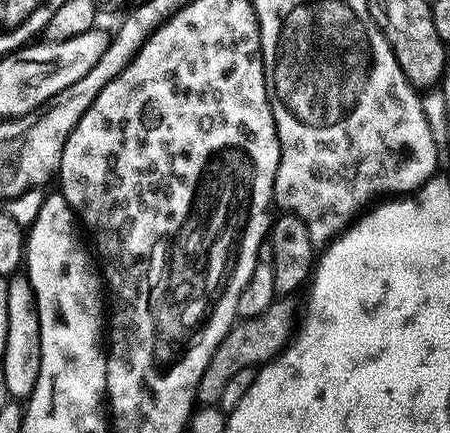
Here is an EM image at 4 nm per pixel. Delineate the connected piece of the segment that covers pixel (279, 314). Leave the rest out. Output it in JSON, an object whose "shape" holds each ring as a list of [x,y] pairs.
{"shape":[[[277,300],[266,308],[266,312],[256,318],[249,318],[243,324],[237,324],[214,352],[212,363],[206,368],[202,380],[196,389],[196,401],[201,407],[216,406],[219,403],[226,384],[230,384],[233,376],[238,372],[259,368],[265,362],[272,361],[277,354],[283,351],[294,334],[294,318],[292,322],[292,306],[288,300]]]}

